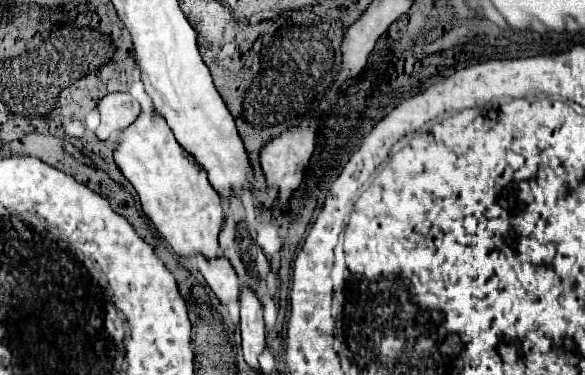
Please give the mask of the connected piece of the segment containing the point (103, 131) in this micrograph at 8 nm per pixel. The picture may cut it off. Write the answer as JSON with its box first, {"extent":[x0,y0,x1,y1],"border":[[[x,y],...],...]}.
{"extent":[95,92,141,140],"border":[[[113,92],[97,102],[97,110],[101,116],[101,124],[97,126],[95,134],[99,140],[109,140],[113,132],[123,130],[137,118],[137,114],[141,112],[141,106],[129,94]]]}

